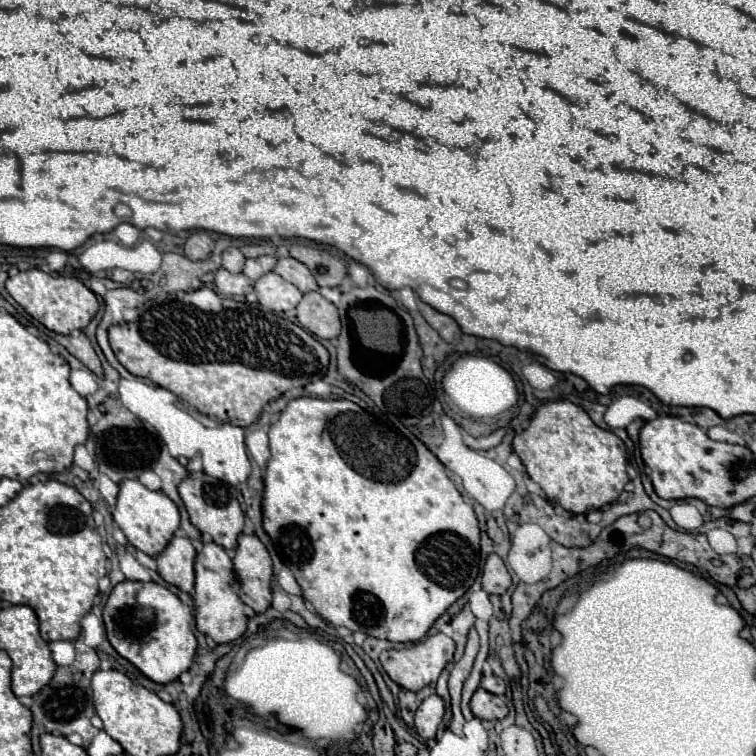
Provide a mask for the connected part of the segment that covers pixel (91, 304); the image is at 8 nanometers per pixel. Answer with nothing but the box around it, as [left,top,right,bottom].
[6,268,98,334]

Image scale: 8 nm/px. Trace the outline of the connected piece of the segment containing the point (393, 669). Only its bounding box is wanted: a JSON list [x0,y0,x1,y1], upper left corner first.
[380,632,454,690]

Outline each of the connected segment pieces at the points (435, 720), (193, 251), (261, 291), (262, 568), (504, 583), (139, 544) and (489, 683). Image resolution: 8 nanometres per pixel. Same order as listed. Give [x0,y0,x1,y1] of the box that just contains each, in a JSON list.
[[414,694,444,740],[184,232,214,260],[254,272,302,326],[234,534,272,614],[482,554,512,594],[112,480,180,556],[484,676,506,696]]

